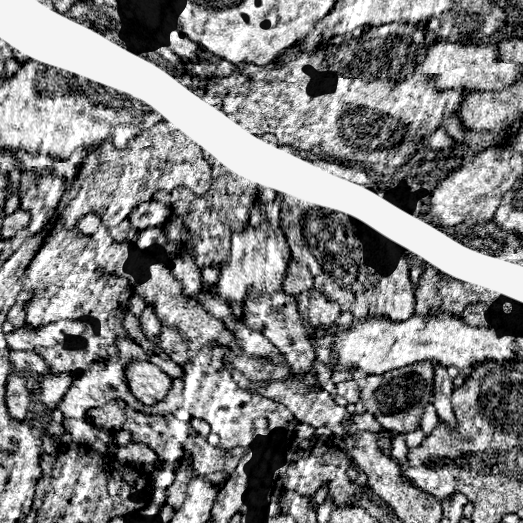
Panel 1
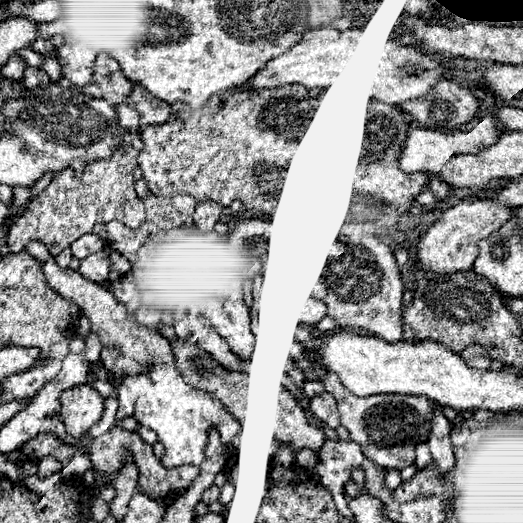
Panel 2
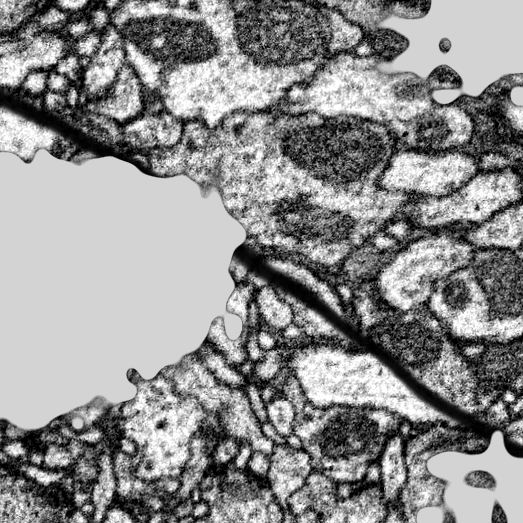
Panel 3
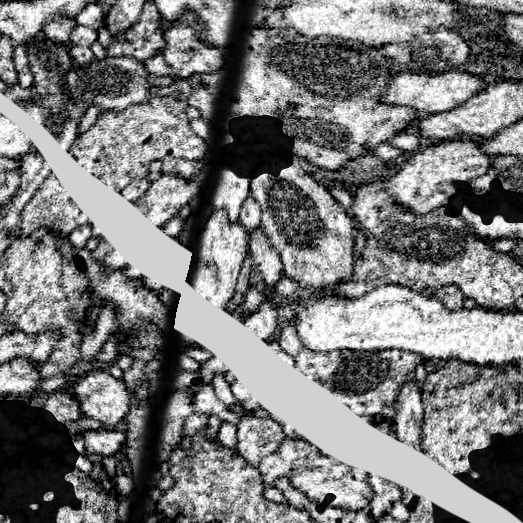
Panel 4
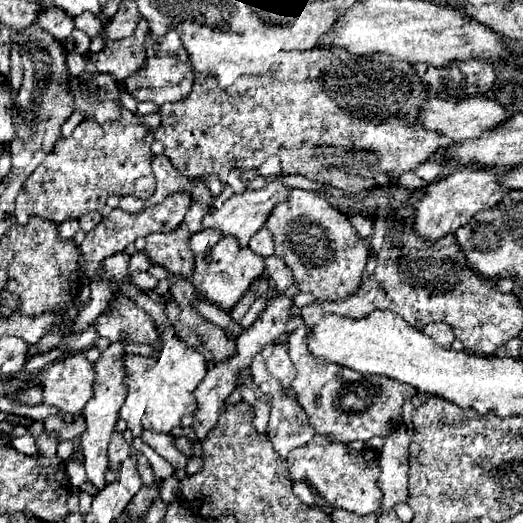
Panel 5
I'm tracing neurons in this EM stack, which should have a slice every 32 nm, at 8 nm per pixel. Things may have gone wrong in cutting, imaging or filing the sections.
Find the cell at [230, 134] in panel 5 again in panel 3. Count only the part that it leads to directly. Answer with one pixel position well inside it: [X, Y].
[306, 185]

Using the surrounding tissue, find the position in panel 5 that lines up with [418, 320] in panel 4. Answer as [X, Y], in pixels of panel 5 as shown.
[407, 352]

